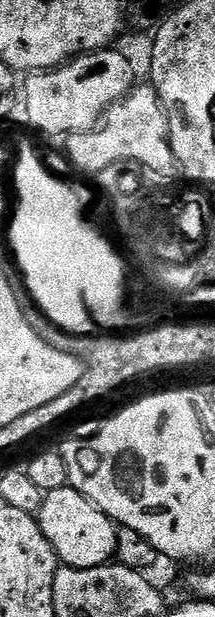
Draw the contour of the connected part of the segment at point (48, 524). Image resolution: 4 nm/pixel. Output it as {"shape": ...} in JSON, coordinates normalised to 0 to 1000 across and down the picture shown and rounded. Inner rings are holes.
{"shape":[[[312,788],[209,799],[167,841],[205,872],[223,872],[242,891],[302,919],[456,921],[535,906],[544,857],[530,844],[344,791]]]}

